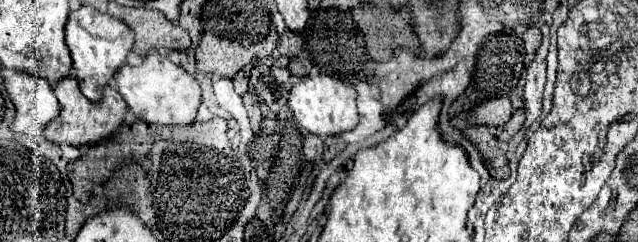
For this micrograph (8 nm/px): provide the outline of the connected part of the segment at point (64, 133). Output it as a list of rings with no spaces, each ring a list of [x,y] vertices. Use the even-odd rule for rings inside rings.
[[[66,76],[62,78],[62,82],[56,84],[54,94],[60,102],[60,114],[58,118],[54,118],[54,122],[50,122],[44,130],[44,136],[52,142],[70,142],[70,144],[94,144],[102,138],[108,138],[122,122],[124,122],[124,114],[126,114],[126,102],[124,98],[112,88],[112,86],[104,86],[102,92],[102,100],[100,102],[90,102],[84,94],[80,94],[78,82],[74,76]]]

